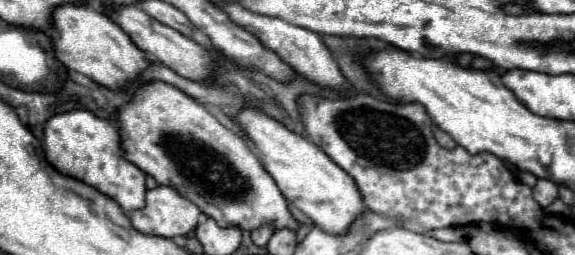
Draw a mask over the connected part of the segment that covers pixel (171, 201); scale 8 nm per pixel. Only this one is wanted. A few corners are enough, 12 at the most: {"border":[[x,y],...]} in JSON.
{"border":[[172,187],[146,191],[128,215],[146,235],[178,237],[196,229],[200,209]]}

